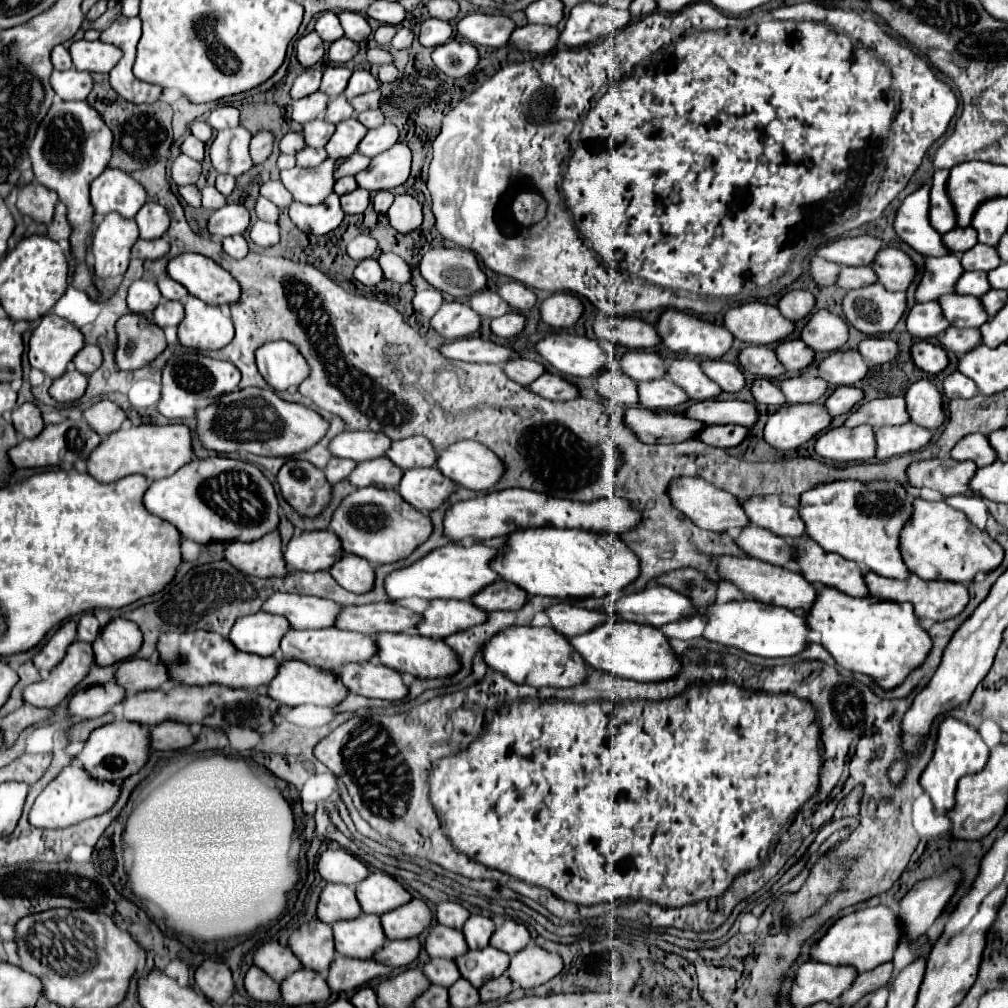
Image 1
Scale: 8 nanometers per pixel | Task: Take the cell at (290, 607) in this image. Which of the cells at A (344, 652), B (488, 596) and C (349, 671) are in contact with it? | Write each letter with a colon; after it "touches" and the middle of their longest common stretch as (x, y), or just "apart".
A: touches (313, 628)
B: apart
C: apart

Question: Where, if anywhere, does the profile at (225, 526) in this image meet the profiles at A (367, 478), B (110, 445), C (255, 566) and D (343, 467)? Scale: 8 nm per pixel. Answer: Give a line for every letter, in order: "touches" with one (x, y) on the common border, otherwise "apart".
A: apart
B: touches (172, 473)
C: touches (252, 540)
D: apart

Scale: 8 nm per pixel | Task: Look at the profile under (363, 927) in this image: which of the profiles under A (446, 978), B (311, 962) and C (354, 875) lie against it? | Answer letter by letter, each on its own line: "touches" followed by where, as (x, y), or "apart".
A: apart
B: touches (333, 939)
C: apart

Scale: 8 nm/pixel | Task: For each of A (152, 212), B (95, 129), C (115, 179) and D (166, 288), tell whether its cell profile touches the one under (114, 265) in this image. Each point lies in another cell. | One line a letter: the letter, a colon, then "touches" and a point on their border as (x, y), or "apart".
A: touches (137, 227)
B: touches (91, 238)
C: touches (119, 215)
D: apart

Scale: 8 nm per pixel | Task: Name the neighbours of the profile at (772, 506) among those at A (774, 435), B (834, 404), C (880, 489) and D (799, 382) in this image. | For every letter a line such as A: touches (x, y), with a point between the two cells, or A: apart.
A: apart
B: apart
C: touches (801, 519)
D: apart

